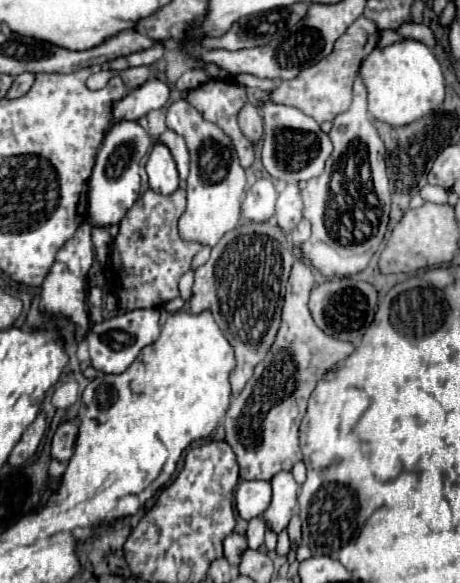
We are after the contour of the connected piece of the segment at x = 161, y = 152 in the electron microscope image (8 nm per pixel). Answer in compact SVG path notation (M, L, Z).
M155 144L151 148L145 170L149 174L149 186L153 192L169 196L179 188L179 172L167 146Z

